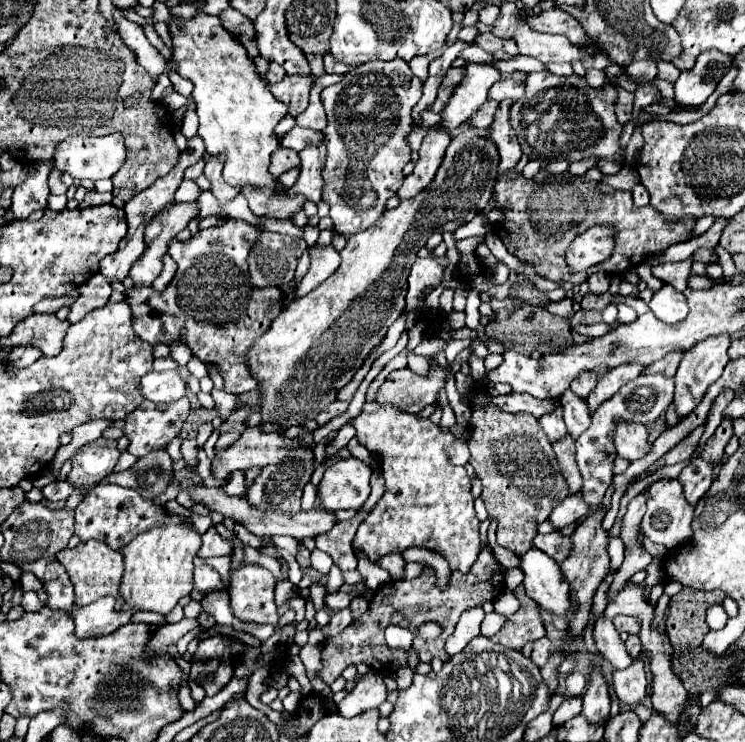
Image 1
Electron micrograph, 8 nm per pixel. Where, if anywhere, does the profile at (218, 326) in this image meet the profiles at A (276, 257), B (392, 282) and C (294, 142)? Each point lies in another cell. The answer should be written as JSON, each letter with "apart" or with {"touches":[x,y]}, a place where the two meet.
{"A":{"touches":[248,269]},"B":{"touches":[253,342]},"C":"apart"}

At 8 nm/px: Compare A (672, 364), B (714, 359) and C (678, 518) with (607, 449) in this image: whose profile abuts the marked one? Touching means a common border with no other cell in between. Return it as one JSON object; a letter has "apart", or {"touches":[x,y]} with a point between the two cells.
{"A":{"touches":[661,372]},"B":{"touches":[674,390]},"C":"apart"}

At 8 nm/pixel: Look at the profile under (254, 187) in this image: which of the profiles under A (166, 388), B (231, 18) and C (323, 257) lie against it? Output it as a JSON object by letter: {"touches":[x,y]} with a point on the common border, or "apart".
{"A":"apart","B":{"touches":[223,25]},"C":"apart"}

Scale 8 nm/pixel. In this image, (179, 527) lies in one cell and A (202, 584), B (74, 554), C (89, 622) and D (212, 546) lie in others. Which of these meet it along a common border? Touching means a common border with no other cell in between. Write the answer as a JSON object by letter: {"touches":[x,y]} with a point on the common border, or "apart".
{"A":{"touches":[192,576]},"B":{"touches":[122,576]},"C":{"touches":[130,605]},"D":{"touches":[200,546]}}

